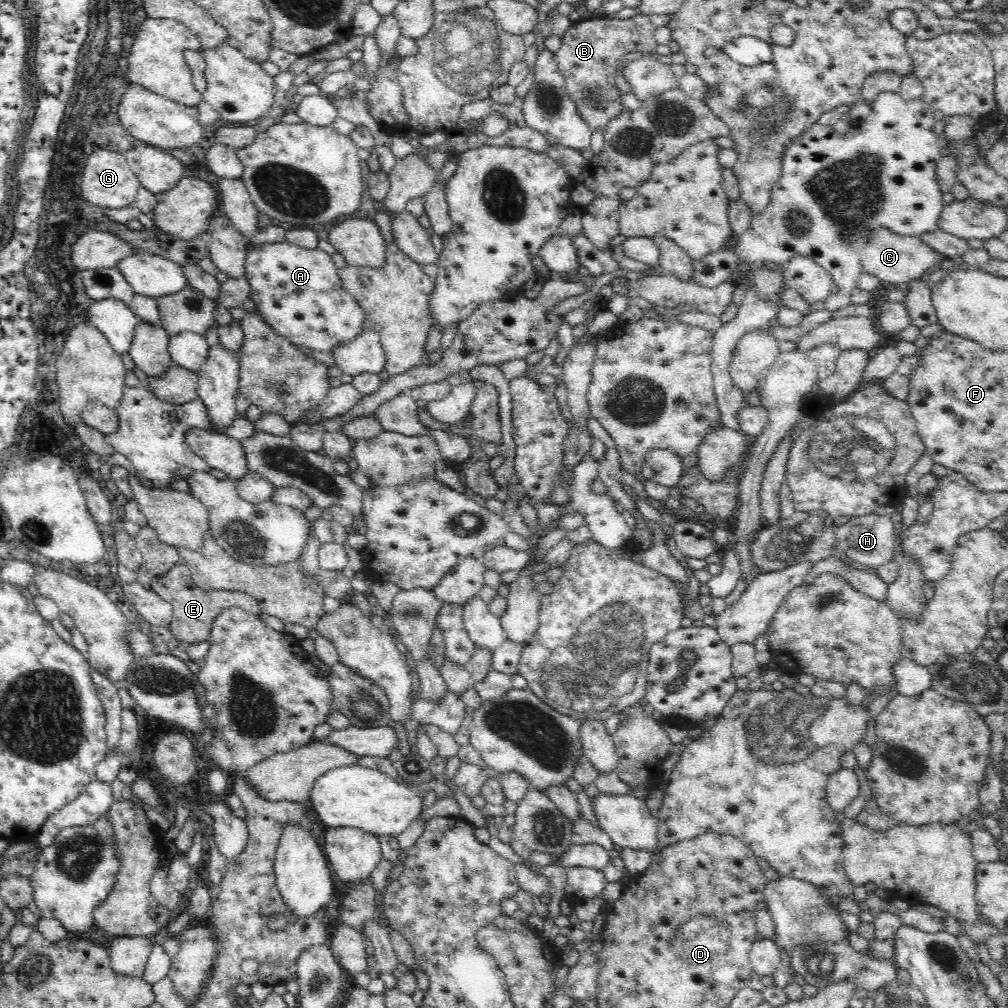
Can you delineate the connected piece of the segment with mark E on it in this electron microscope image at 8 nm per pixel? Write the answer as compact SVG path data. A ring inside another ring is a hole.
M179 563L170 568L164 576L152 578L151 589L173 607L173 619L169 625L169 630L174 632L174 636L178 640L184 640L184 642L190 642L190 644L209 640L214 619L230 607L238 607L254 615L261 612L258 601L248 593L229 590L205 591L201 589L194 584L190 567Z

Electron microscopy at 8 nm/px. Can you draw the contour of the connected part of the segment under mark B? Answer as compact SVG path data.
M640 14L629 19L585 16L561 36L561 48L555 53L556 63L558 63L560 73L566 78L567 91L575 102L578 114L586 121L592 132L604 130L610 120L614 120L625 111L624 105L619 102L621 89L624 87L618 75L620 57L631 52L654 53L657 48L654 31L660 26L668 26L670 20L672 20L672 15Z

